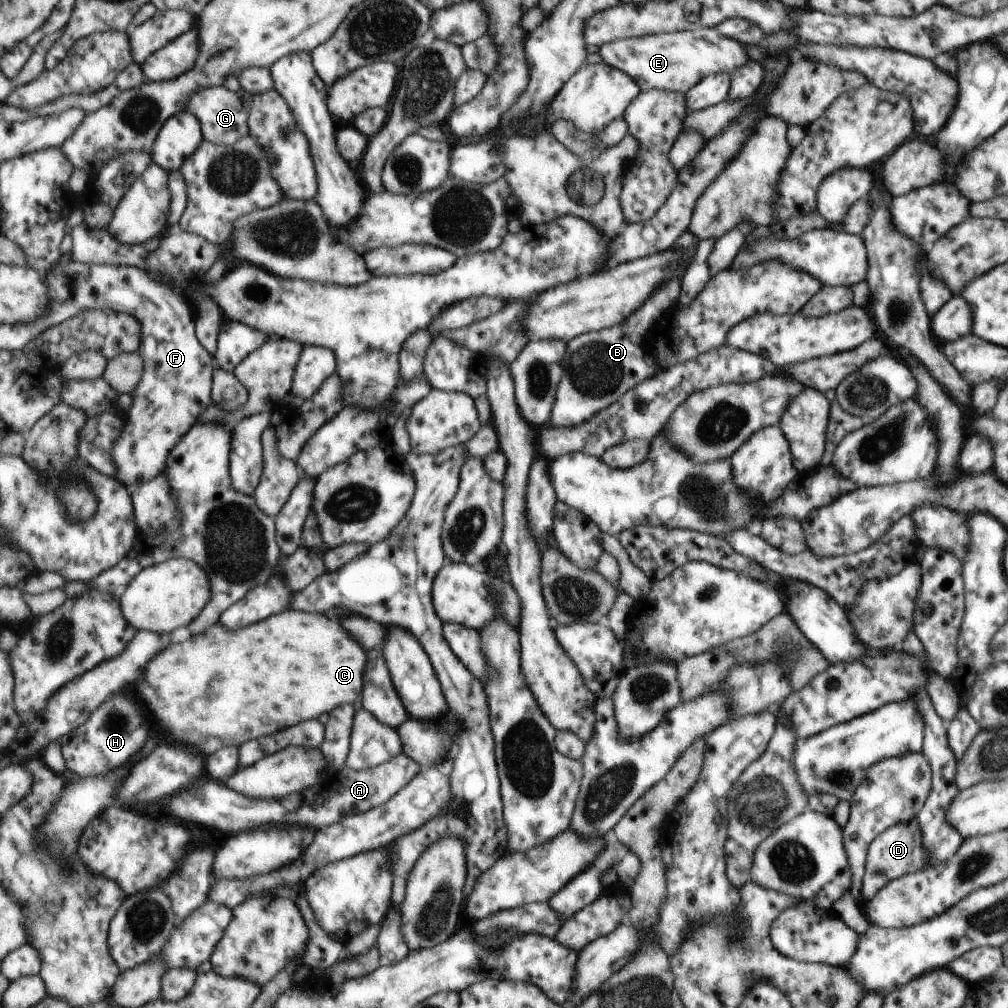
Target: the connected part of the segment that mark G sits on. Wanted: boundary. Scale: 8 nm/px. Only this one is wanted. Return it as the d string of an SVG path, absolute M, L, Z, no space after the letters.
M222 86L201 89L191 97L187 110L195 113L202 122L205 140L218 145L234 145L250 134L248 125L253 95L245 89L232 93Z

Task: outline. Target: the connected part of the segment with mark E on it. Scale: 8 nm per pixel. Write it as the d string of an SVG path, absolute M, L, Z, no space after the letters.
M713 27L681 30L672 33L643 35L601 45L598 55L617 70L630 75L641 91L663 89L686 93L704 76L713 73L730 75L750 60L745 45L719 34Z

